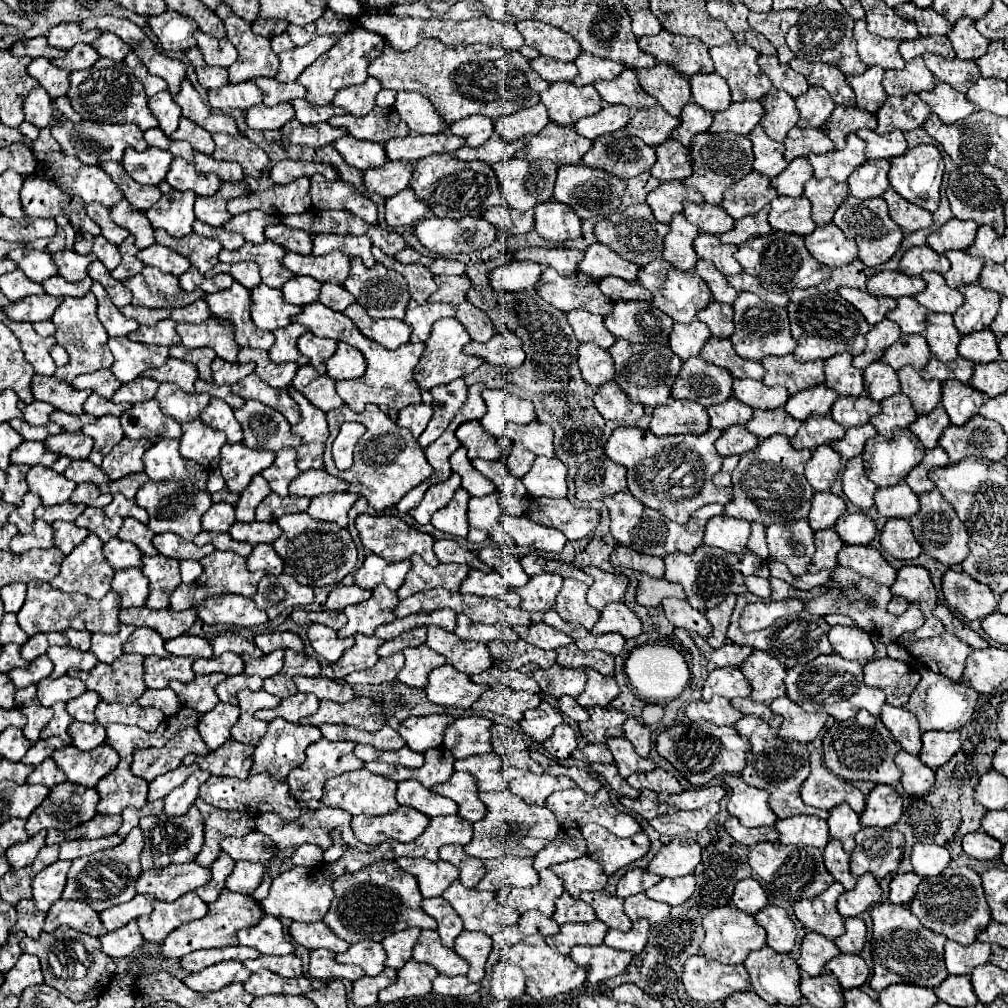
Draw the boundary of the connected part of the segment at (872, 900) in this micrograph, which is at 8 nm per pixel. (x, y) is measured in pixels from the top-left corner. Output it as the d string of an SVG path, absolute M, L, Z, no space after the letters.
M863 874L863 876L857 878L857 884L855 884L853 890L847 890L839 896L837 910L843 918L859 916L869 906L877 904L881 894L883 894L883 890L879 888L879 882L871 874Z

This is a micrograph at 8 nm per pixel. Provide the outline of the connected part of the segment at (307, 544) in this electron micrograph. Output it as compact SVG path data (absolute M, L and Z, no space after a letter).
M285 514L277 520L283 534L273 542L275 552L285 562L285 574L297 578L305 586L329 586L339 584L357 562L357 548L347 528L333 526L329 522L317 522L309 514Z

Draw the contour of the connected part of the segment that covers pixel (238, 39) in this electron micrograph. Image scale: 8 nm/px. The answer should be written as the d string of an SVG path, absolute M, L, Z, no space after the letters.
M219 2L215 14L223 20L227 38L237 48L239 58L229 68L229 82L247 82L259 76L275 76L279 68L279 58L271 50L271 40L253 34L251 22L239 18L227 4Z

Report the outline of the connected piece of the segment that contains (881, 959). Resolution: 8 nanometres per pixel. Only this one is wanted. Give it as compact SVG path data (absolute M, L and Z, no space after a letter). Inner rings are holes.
M877 904L871 910L873 918L873 978L871 978L871 988L881 992L891 984L917 984L925 988L935 988L943 982L943 944L945 936L935 934L931 930L925 930L925 926L911 914L909 908L905 906L895 906L895 904ZM895 942L903 942L895 946ZM885 944L885 948L881 948Z

